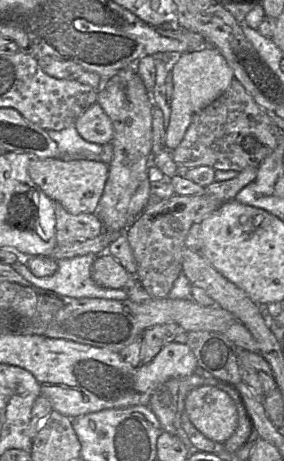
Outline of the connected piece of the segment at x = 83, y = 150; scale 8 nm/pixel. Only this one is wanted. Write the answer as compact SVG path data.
M75 125L60 131L46 130L57 144L63 157L61 159L100 161L102 146L84 140Z

